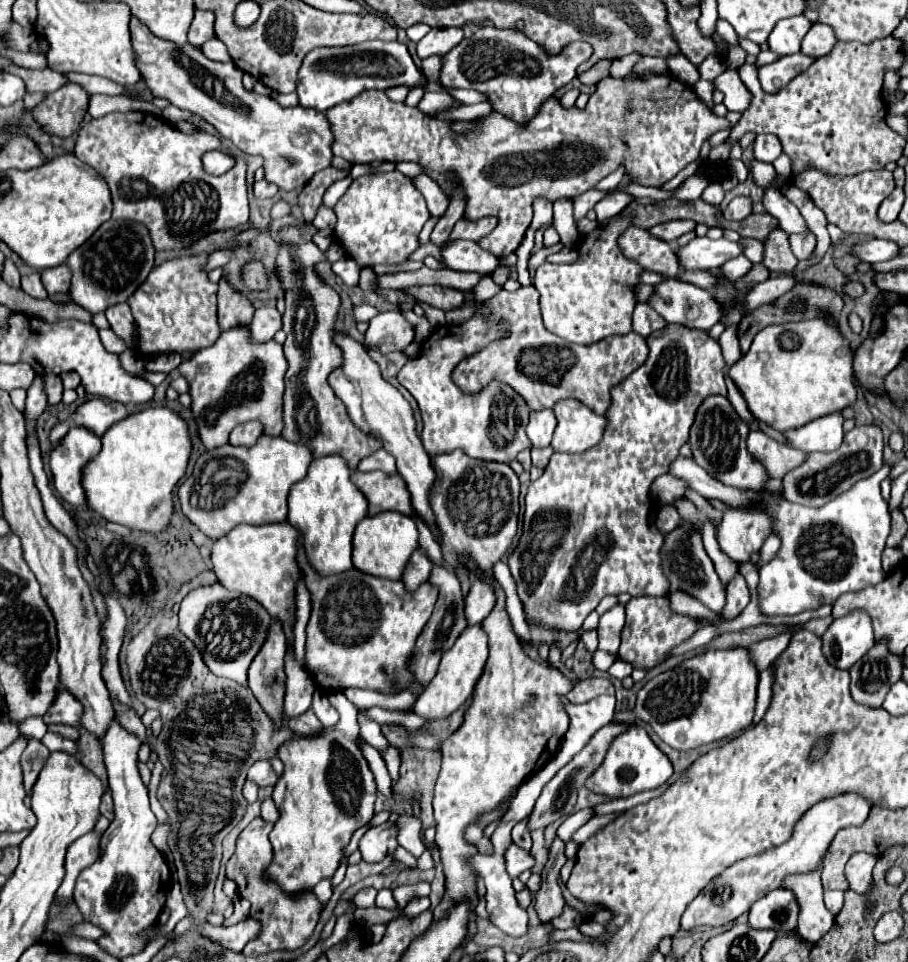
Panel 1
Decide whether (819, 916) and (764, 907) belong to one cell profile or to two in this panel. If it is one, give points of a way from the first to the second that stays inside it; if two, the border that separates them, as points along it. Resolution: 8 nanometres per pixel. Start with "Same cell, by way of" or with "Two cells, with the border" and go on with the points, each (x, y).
Two cells, with the border (782, 888), (792, 890), (793, 894), (796, 894), (797, 900), (800, 904), (800, 914), (798, 917), (797, 929), (795, 932)

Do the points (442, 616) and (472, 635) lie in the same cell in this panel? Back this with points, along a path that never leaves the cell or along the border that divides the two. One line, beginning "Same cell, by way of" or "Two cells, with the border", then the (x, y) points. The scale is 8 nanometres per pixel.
Two cells, with the border (420, 693), (423, 693), (433, 681), (441, 661), (441, 656), (449, 648), (453, 647), (457, 638), (459, 638), (467, 626)

